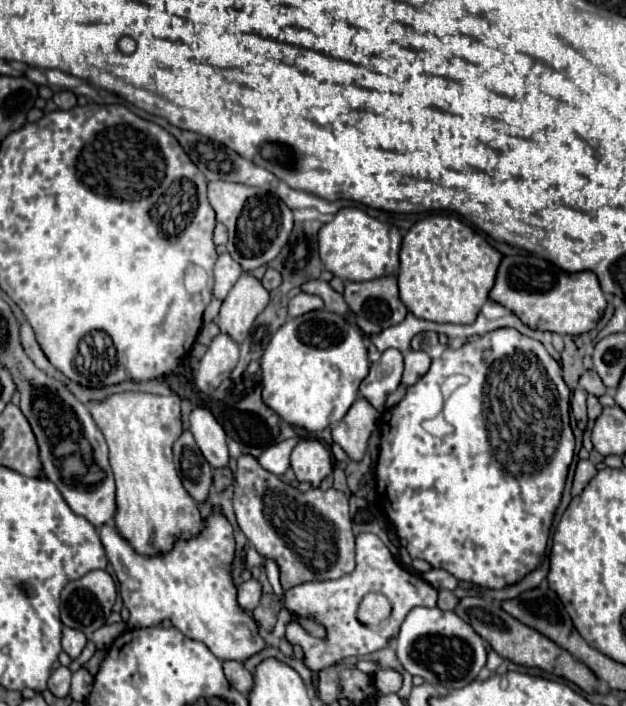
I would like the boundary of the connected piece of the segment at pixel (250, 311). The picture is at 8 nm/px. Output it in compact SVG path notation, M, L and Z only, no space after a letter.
M243 273L223 299L217 325L223 333L229 333L237 343L241 343L267 303L269 291L261 285L261 281L251 273Z

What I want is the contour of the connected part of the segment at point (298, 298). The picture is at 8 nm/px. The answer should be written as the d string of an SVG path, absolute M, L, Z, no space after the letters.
M299 293L289 301L289 315L291 317L299 317L299 315L305 315L305 313L315 311L315 309L323 309L323 301L317 295Z

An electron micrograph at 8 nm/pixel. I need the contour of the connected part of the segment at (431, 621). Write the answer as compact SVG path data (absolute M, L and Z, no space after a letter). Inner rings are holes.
M415 607L401 623L397 635L397 659L405 671L413 677L421 677L429 685L459 689L479 677L479 671L487 663L487 653L483 639L453 611Z

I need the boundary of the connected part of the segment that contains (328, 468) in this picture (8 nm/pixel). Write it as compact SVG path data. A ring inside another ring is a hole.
M301 439L291 453L291 467L299 483L307 481L311 487L319 487L333 471L331 451L317 439Z

